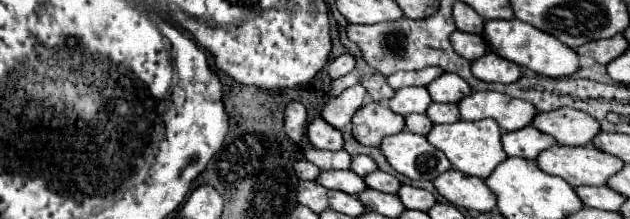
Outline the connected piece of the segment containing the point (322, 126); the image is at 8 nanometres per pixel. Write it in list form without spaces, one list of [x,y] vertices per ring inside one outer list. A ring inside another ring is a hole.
[[[316,117],[316,119],[308,125],[306,135],[308,135],[310,143],[312,143],[316,149],[336,151],[336,149],[342,149],[342,145],[344,145],[342,131],[340,131],[340,129],[332,129],[332,125],[328,125],[322,117]]]

